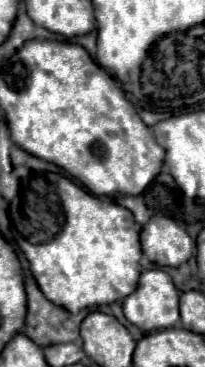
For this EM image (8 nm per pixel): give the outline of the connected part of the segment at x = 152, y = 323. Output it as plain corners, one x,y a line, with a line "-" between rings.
146,270
136,292
124,300
124,316
146,332
172,328
180,320
178,296
180,292
164,270

